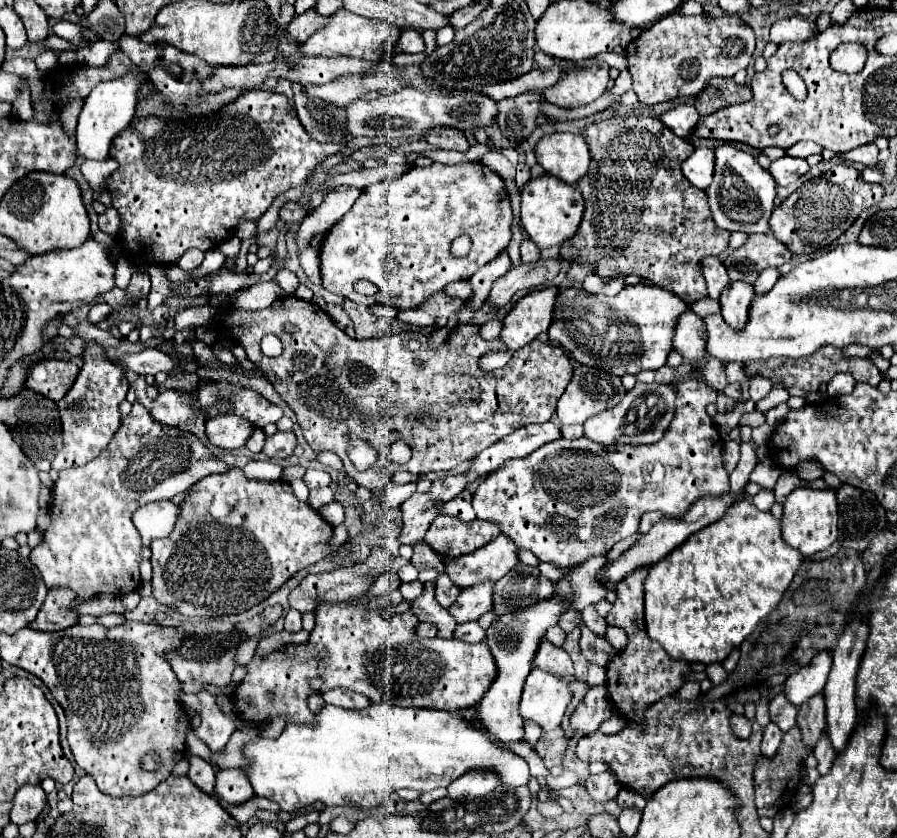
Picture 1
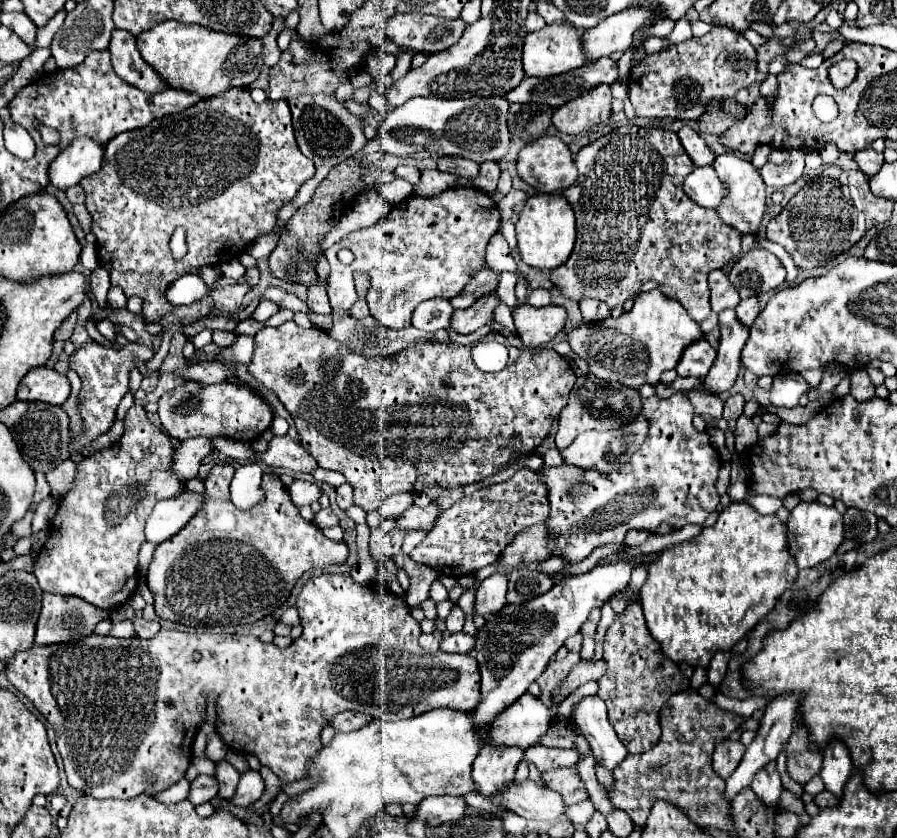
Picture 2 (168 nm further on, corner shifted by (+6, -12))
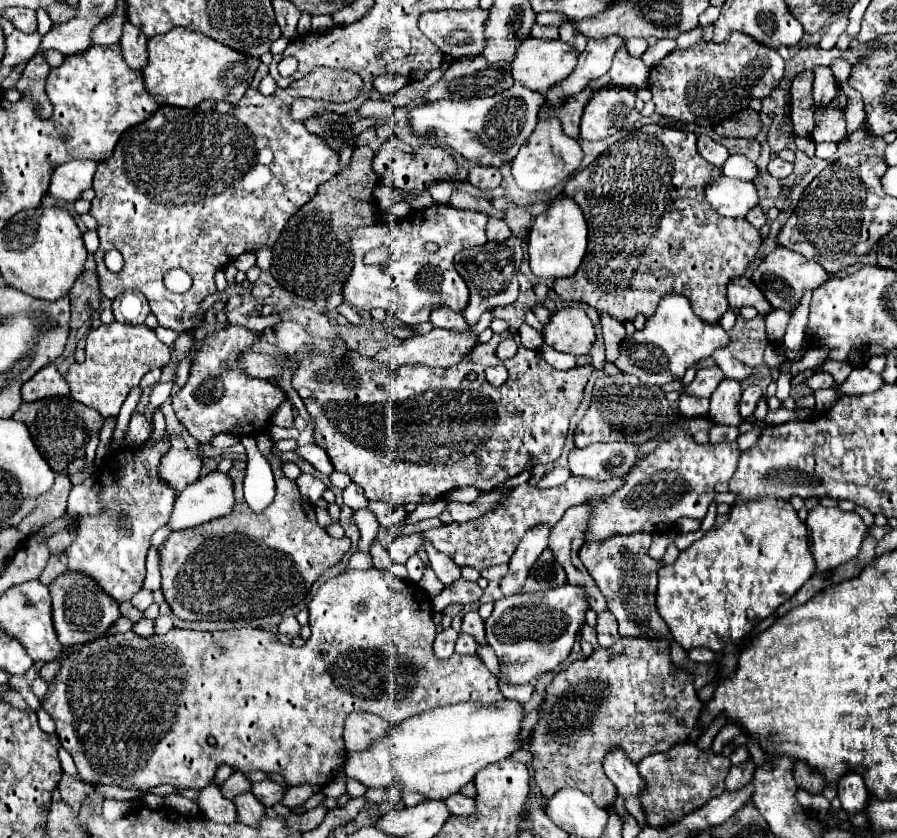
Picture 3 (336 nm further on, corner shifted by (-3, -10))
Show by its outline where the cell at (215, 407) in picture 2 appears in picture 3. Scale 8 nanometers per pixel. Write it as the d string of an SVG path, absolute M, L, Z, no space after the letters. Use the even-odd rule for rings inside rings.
M224 325L220 331L204 337L194 349L190 377L186 385L172 397L172 405L180 423L200 443L210 443L210 439L218 433L232 433L236 437L262 435L270 425L274 409L286 399L282 389L272 385L272 381L248 377L248 373L236 365L240 347L250 347L258 339L258 333L248 331L242 325Z

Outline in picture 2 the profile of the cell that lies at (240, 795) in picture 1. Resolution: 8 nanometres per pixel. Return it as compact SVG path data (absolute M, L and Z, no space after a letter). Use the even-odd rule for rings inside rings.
M247 771L241 775L237 791L229 799L229 803L235 807L249 807L263 795L263 791L265 791L265 783L263 783L261 775L257 771ZM259 785L261 785L261 791L259 791Z

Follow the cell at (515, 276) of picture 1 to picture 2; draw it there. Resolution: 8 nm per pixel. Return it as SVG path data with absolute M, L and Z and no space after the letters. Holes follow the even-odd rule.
M497 293L481 295L469 309L457 309L453 313L451 327L459 335L469 335L469 333L477 331L479 327L491 325L495 321L493 319L493 311L495 311L495 307L499 303L501 303L501 299L497 297Z

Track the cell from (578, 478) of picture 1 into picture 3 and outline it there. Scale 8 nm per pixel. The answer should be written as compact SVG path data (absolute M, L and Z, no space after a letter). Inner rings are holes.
M680 431L670 441L662 443L652 455L642 459L630 473L626 473L626 485L608 499L592 499L594 505L590 531L586 541L604 541L612 533L636 533L636 531L666 531L680 517L692 517L702 521L710 503L714 501L714 485L728 481L740 459L738 443L724 445L698 445L690 433Z

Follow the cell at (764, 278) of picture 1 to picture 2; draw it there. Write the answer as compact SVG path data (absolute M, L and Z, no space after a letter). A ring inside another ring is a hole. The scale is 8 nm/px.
M753 295L753 297L749 297L749 299L743 299L739 305L737 305L737 317L739 317L739 321L743 323L743 325L751 325L753 321L755 321L755 317L759 315L759 299L757 299L757 295Z

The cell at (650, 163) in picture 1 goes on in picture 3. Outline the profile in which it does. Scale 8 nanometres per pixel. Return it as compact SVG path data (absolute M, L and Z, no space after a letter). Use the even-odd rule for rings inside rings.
M644 125L640 129L636 129L634 133L630 133L628 137L616 141L606 153L602 153L590 167L586 167L584 171L576 173L572 179L568 179L564 193L566 197L574 199L580 209L584 211L584 217L588 221L588 253L584 257L584 265L580 265L580 273L576 273L576 277L568 277L568 279L560 279L554 281L554 291L560 299L564 301L582 301L588 303L590 307L594 307L598 313L610 315L614 319L618 319L620 323L624 321L634 321L636 315L644 315L646 319L656 311L656 305L660 303L662 297L678 293L688 297L692 311L706 323L718 323L720 317L730 309L728 307L728 299L726 299L726 287L734 277L742 277L748 269L748 265L754 261L758 247L762 243L762 237L756 229L752 229L752 225L748 225L746 219L730 219L730 217L722 217L720 213L716 213L708 201L704 199L704 189L708 183L716 181L722 175L720 167L716 165L708 165L708 161L704 161L698 153L696 153L696 135L688 133L688 131L680 131L680 129L670 129L670 127L660 127L660 125Z

